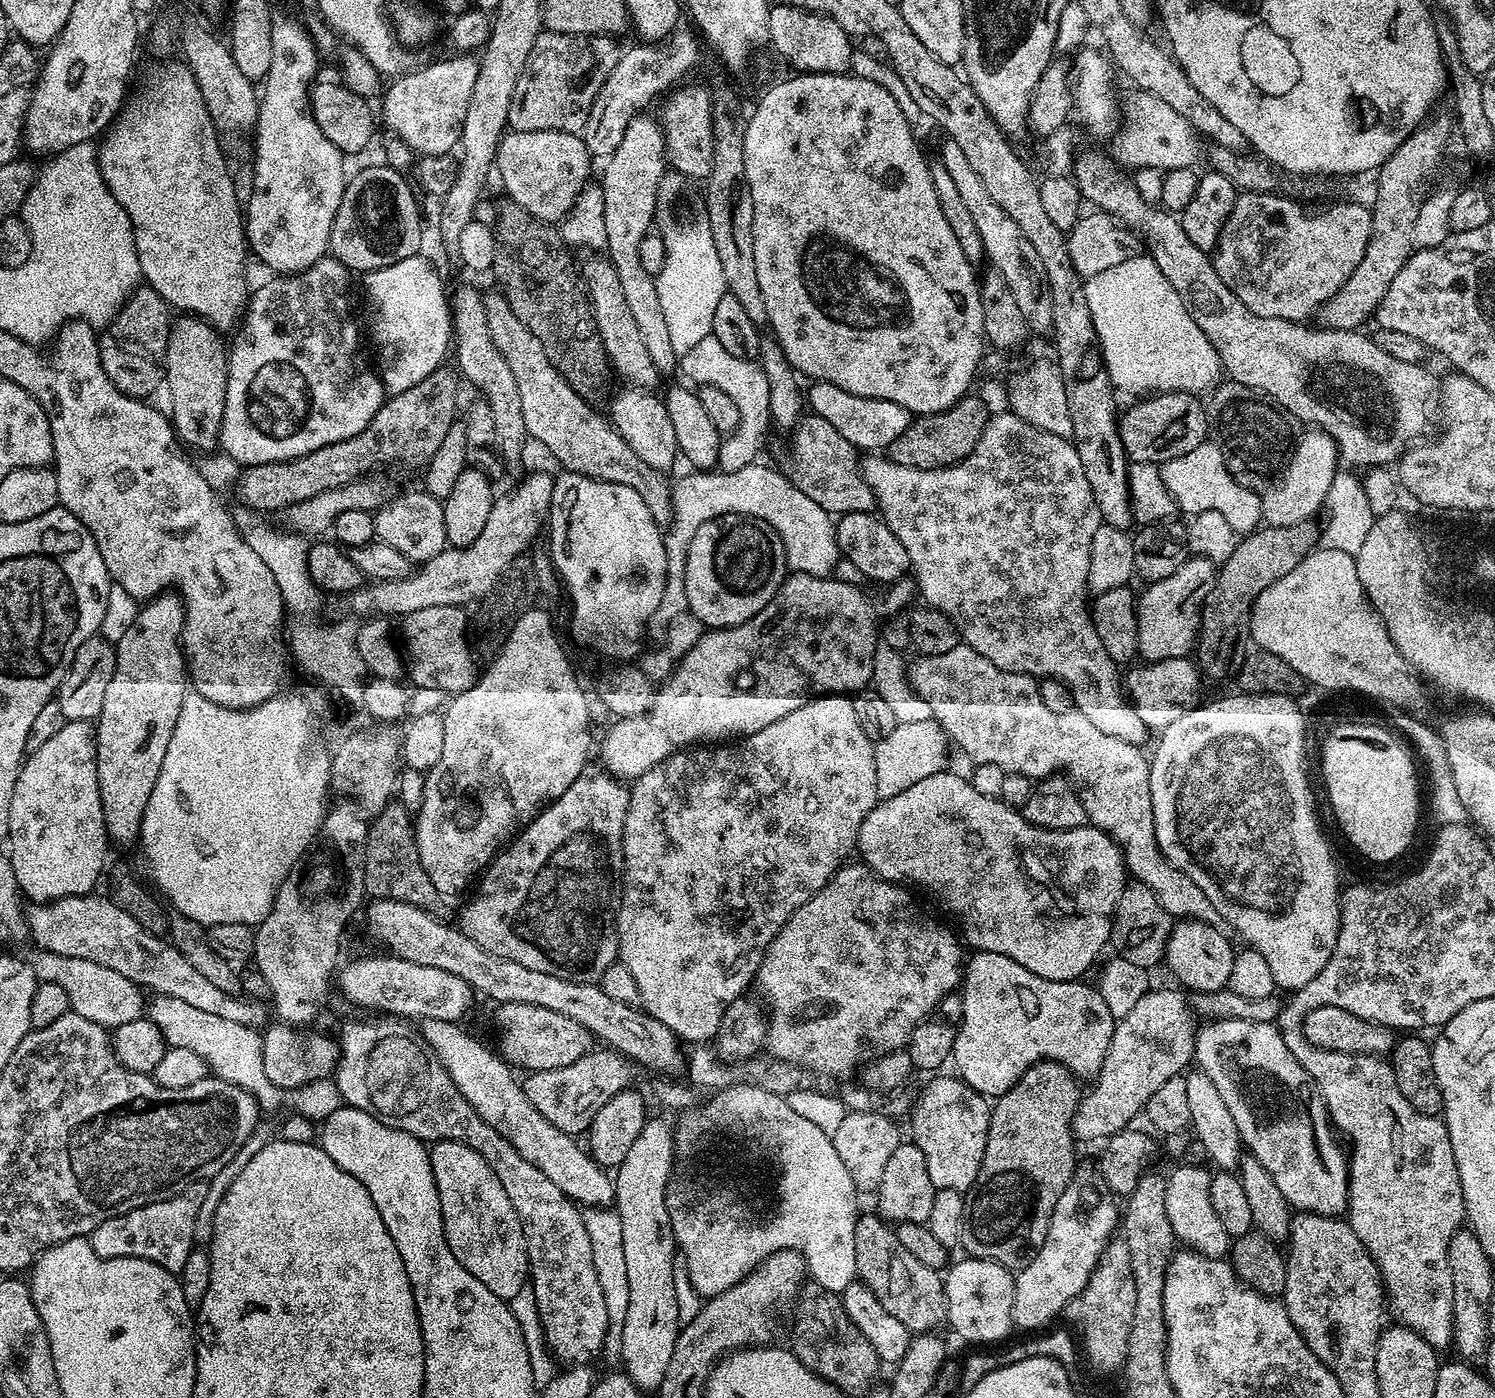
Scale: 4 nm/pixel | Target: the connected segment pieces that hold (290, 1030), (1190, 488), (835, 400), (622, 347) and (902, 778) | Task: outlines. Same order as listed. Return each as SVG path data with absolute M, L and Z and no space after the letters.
M272 1022L263 1029L260 1045L262 1046L262 1070L266 1070L266 1078L281 1090L299 1090L311 1086L333 1075L336 1061L340 1058L340 1045L335 1039L323 1036L320 1032L302 1031L299 1027L283 1022Z
M1205 442L1194 446L1190 454L1182 454L1182 458L1160 465L1160 473L1181 513L1188 512L1187 515L1193 517L1202 514L1202 510L1218 510L1237 534L1254 532L1261 527L1261 493L1242 486L1228 473L1222 450L1218 450L1216 444Z
M812 380L809 385L806 388L807 407L815 415L826 418L826 422L830 422L830 426L834 426L834 430L838 430L838 434L842 434L842 438L857 450L886 450L914 419L913 413L898 406L898 402L850 394L825 380Z
M588 254L585 257L585 260L578 264L578 276L581 281L586 282L586 295L588 307L592 309L594 332L608 356L611 371L616 371L625 380L623 383L627 387L655 389L655 384L662 380L662 373L654 366L654 361L650 359L650 350L646 350L642 342L638 326L626 306L626 294L622 294L622 282L618 282L618 274L612 261L600 254Z
M937 720L926 722L897 723L886 738L875 741L874 770L878 770L878 794L880 800L894 798L894 794L902 794L902 790L910 790L914 782L922 782L922 778L930 778L934 774L945 771L949 767L944 757L946 737Z

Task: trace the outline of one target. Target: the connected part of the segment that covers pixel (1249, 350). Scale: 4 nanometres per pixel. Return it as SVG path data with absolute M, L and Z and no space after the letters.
M1084 152L1075 157L1070 165L1071 175L1074 177L1081 197L1085 201L1092 203L1093 209L1101 212L1109 212L1117 222L1124 227L1135 232L1140 237L1143 247L1146 249L1147 255L1152 257L1152 261L1158 266L1158 270L1162 270L1162 274L1166 274L1166 282L1170 282L1170 286L1174 286L1174 290L1178 290L1178 298L1182 298L1182 302L1186 306L1186 310L1194 318L1194 322L1198 322L1198 330L1202 330L1202 334L1206 334L1206 338L1210 338L1210 346L1214 346L1214 350L1220 359L1220 366L1223 375L1228 380L1238 382L1242 386L1250 386L1255 392L1260 392L1264 396L1268 396L1274 402L1278 402L1286 410L1290 410L1290 414L1296 416L1297 421L1301 425L1311 426L1313 429L1320 429L1334 440L1339 452L1339 459L1345 465L1351 466L1353 469L1369 470L1371 468L1382 468L1393 465L1399 461L1413 443L1414 437L1412 434L1412 425L1420 417L1420 410L1426 408L1434 396L1434 384L1432 388L1432 376L1420 364L1411 364L1410 362L1401 362L1399 358L1393 358L1392 355L1386 354L1386 350L1382 350L1382 346L1378 346L1375 339L1371 335L1363 336L1363 331L1360 330L1338 330L1337 328L1326 328L1317 326L1317 328L1307 328L1309 325L1304 322L1295 320L1283 320L1282 318L1262 318L1262 314L1254 314L1247 308L1238 298L1238 294L1234 294L1234 290L1230 290L1230 286L1226 286L1226 282L1222 282L1222 278L1218 278L1218 270L1214 270L1212 265L1211 255L1202 250L1198 250L1198 246L1194 246L1194 242L1190 242L1190 237L1187 236L1186 230L1182 230L1179 219L1172 212L1165 210L1163 207L1147 204L1142 198L1142 194L1136 189L1136 181L1123 167L1116 162L1111 155L1107 156L1102 152Z

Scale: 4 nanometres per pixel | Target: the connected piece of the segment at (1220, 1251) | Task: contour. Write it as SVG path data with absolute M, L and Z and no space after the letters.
M1184 1165L1176 1168L1166 1176L1166 1218L1174 1230L1177 1241L1185 1249L1203 1256L1227 1257L1230 1251L1230 1237L1218 1214L1214 1214L1214 1205L1210 1202L1210 1178L1212 1172L1207 1167Z

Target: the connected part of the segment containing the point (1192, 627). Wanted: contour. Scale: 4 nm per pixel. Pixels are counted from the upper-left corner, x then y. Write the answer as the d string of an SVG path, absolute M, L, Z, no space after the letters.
M1192 556L1185 564L1178 566L1170 578L1151 581L1136 601L1138 618L1139 659L1144 662L1187 657L1195 649L1200 634L1200 610L1204 600L1216 581L1217 565L1206 558Z

